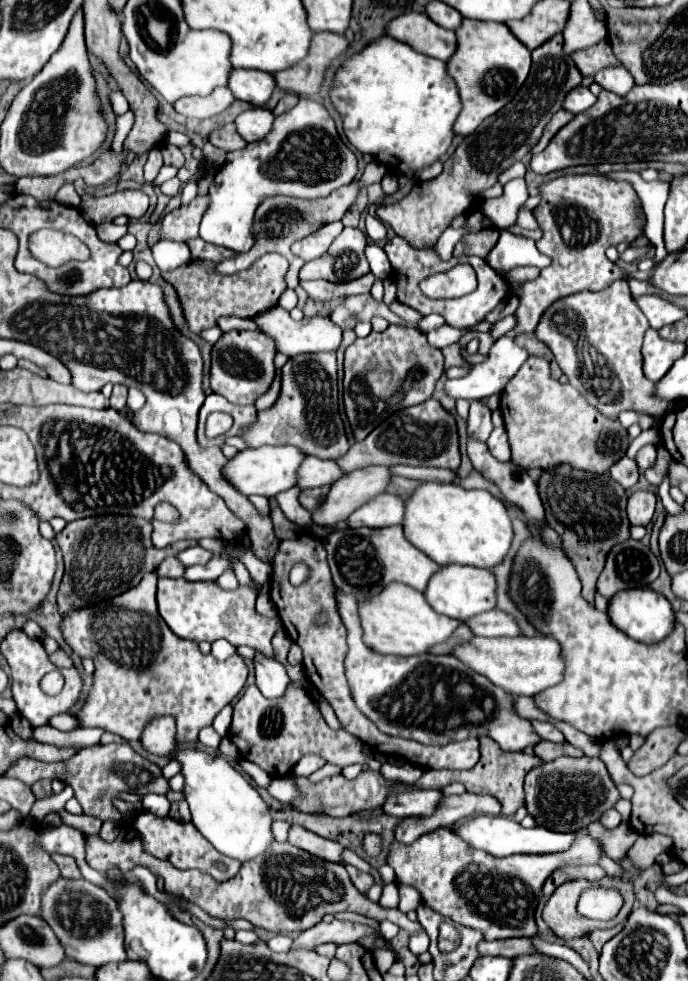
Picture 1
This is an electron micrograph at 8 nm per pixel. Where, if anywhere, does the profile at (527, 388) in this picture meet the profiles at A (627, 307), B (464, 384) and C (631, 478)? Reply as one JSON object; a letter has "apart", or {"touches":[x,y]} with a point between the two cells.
{"A":{"touches":[591,403]},"B":{"touches":[514,374]},"C":{"touches":[615,463]}}

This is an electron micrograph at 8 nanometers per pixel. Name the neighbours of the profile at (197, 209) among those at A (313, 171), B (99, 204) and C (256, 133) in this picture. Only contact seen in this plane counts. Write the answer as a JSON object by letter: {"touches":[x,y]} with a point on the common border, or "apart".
{"A":{"touches":[202,216]},"B":"apart","C":"apart"}

